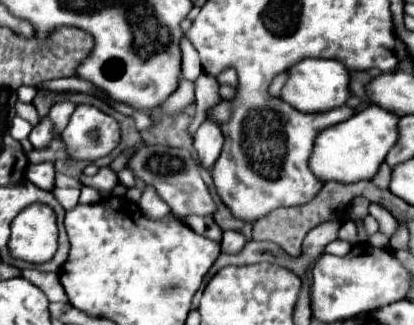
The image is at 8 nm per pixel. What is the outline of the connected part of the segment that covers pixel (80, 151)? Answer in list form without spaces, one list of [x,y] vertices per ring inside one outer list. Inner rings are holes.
[[[80,104],[64,128],[62,140],[68,144],[70,158],[94,162],[96,158],[108,156],[118,146],[120,126],[96,106]],[[92,132],[96,132],[96,138],[90,136]]]

